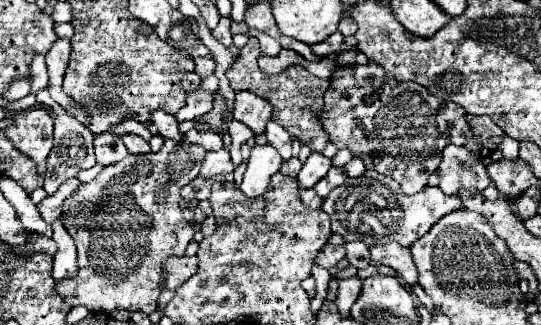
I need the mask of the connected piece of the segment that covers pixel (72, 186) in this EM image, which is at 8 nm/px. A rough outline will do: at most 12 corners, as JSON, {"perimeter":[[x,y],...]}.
{"perimeter":[[77,177],[65,181],[37,205],[48,224],[61,215],[63,201],[79,189]]}

